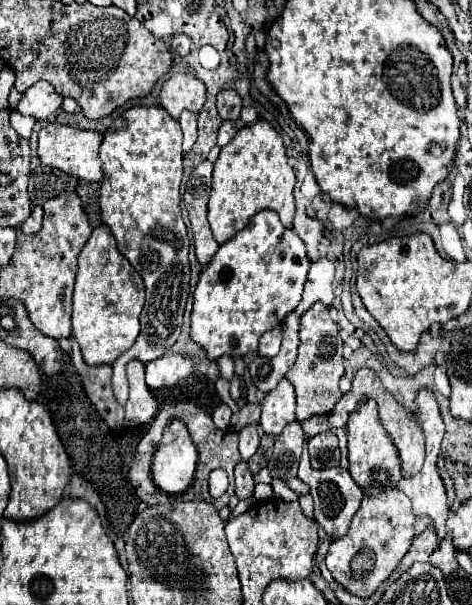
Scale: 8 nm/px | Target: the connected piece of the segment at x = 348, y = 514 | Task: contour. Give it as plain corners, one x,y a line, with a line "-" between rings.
308,452
302,454
300,460
300,470
298,470
298,478
306,484
310,484
312,488
312,498
314,498
314,518
316,522
326,530
328,536
332,538
340,538
348,532
352,516
356,514
356,510
360,508
360,502
364,498
362,488
352,480
350,472
344,468
328,468
328,470
312,470
310,462
308,462

